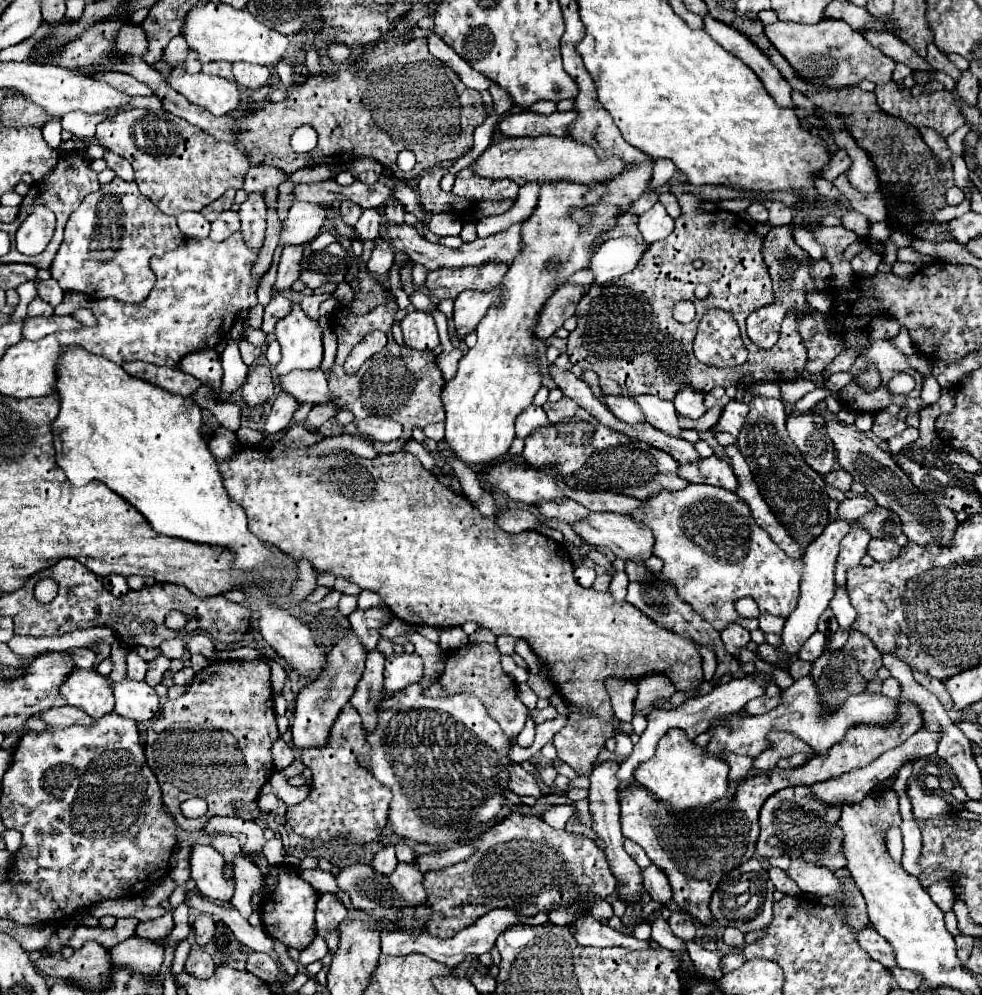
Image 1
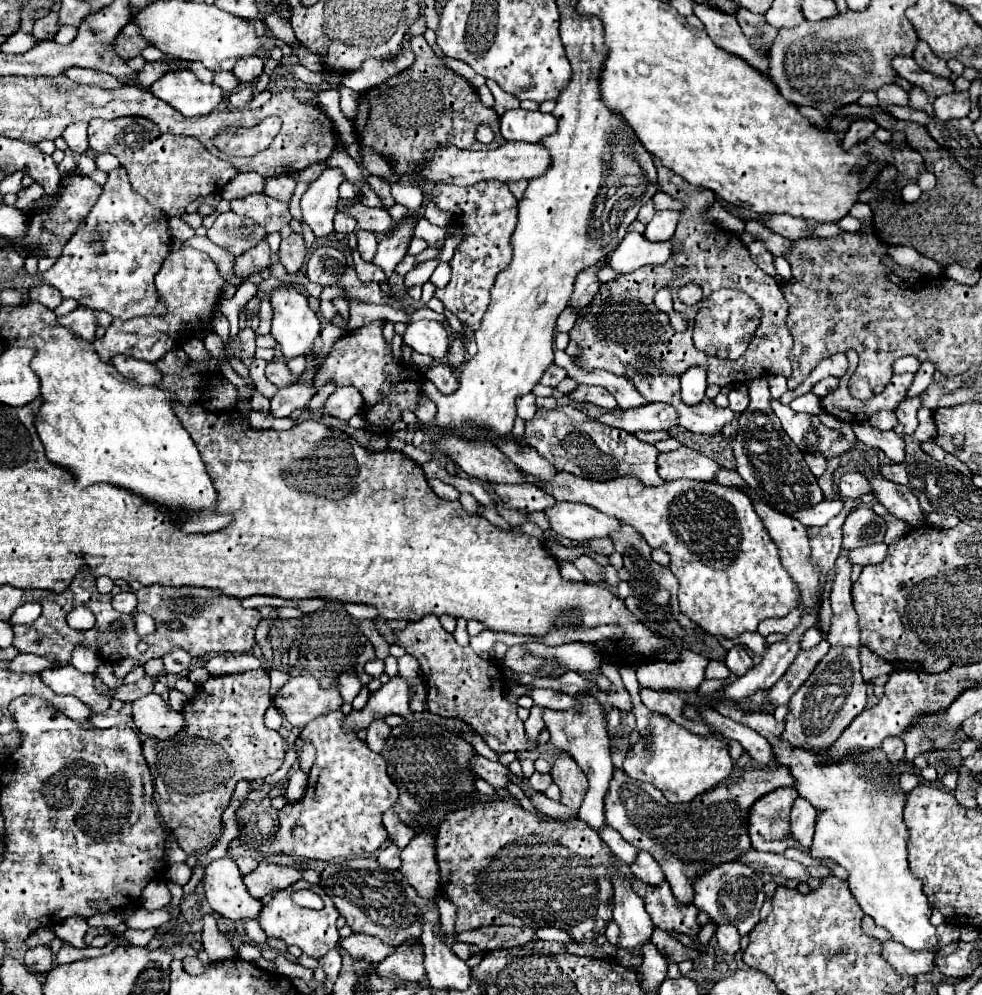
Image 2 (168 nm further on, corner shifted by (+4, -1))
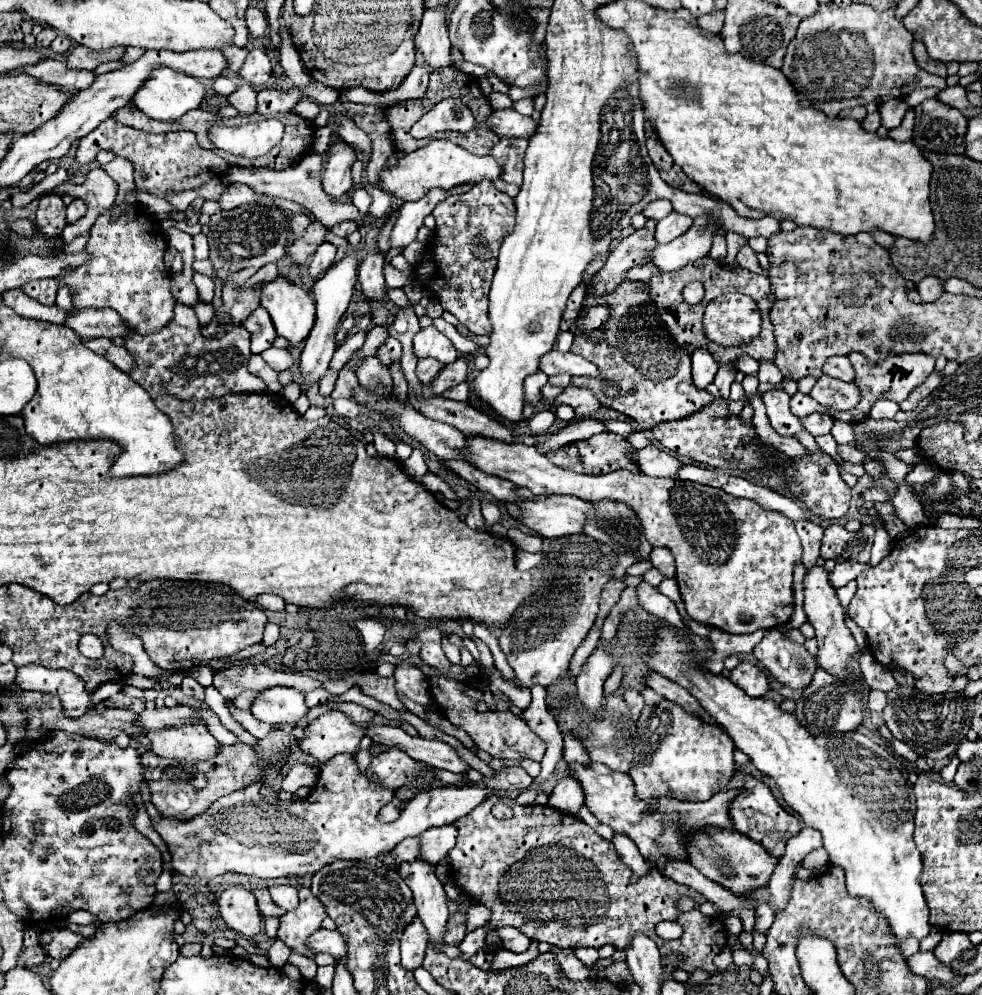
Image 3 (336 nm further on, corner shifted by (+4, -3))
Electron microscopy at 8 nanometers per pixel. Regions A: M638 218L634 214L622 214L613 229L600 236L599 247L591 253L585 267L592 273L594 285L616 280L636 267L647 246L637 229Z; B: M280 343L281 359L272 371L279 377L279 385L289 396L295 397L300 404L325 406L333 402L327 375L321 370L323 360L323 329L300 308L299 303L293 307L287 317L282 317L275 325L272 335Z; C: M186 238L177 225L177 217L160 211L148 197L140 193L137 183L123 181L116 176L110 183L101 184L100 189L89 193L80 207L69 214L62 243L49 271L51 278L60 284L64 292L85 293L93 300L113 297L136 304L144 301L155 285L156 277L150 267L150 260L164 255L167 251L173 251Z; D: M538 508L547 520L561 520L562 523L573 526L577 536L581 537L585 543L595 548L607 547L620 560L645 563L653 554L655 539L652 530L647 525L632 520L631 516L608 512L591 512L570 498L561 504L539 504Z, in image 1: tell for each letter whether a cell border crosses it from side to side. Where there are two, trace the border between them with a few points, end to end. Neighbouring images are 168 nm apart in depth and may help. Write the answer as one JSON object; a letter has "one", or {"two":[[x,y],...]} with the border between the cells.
{"A":{"two":[[600,241],[626,235],[633,237],[639,243],[644,243]]},"B":{"two":[[320,369],[295,370],[279,378]]},"C":"one","D":{"two":[[591,512],[585,519],[580,520],[573,526]]}}

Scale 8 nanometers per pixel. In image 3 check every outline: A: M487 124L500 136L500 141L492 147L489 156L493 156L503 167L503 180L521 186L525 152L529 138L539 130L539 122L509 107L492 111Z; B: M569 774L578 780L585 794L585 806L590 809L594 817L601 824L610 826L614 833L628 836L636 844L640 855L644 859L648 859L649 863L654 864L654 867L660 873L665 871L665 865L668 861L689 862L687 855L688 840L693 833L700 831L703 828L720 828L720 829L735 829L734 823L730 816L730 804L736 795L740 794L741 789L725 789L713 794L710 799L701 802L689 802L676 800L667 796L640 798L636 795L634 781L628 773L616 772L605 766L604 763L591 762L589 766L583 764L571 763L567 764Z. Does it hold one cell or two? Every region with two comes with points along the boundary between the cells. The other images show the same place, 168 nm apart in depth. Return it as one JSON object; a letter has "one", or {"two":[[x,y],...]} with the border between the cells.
{"A":{"two":[[500,139],[502,137],[523,137],[528,140]]},"B":"one"}

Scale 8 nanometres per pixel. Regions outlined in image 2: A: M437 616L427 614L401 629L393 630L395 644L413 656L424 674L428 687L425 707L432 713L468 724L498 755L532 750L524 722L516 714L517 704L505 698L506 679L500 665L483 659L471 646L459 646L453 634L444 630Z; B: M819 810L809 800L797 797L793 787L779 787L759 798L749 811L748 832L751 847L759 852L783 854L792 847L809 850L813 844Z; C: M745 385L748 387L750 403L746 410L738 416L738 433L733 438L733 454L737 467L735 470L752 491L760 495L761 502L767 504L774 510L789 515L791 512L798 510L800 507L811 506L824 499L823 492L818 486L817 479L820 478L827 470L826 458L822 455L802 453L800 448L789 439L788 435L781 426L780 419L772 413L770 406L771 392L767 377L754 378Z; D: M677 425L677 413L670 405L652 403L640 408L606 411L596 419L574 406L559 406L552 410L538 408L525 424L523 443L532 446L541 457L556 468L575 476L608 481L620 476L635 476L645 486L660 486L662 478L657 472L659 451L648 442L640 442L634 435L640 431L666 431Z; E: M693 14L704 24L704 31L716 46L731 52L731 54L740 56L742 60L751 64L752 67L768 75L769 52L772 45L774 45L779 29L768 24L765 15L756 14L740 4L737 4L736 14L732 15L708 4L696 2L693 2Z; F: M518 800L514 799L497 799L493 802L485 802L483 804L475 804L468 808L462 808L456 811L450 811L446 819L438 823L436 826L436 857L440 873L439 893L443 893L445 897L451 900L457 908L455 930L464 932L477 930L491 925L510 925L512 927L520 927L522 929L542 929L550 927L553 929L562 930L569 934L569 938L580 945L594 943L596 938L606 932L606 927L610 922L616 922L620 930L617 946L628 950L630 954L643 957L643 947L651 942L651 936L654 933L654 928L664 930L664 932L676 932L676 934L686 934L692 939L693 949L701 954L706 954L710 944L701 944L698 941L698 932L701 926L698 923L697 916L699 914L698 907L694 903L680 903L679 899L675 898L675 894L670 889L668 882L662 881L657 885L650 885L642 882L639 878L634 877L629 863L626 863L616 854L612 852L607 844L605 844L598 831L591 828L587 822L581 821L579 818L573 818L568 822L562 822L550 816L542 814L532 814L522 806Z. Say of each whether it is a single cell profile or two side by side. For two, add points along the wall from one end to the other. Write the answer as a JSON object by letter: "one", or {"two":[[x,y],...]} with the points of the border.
{"A":"one","B":{"two":[[796,796],[791,805],[788,835],[803,847]]},"C":{"two":[[804,453],[804,461],[816,479]]},"D":{"two":[[595,420],[610,426],[619,427],[633,434]]},"E":{"two":[[735,15],[739,28],[749,43],[761,55],[768,57]]},"F":{"two":[[613,921],[611,874],[616,870],[630,882],[631,889],[642,900],[655,927]]}}

